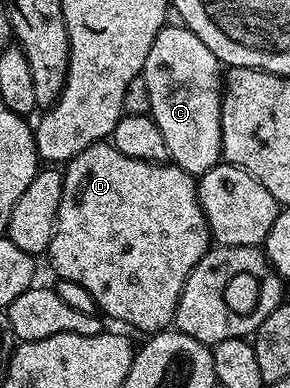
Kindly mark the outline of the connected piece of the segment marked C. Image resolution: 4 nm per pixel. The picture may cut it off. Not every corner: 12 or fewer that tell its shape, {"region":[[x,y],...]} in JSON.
{"region":[[165,24],[142,80],[169,158],[221,160],[222,62]]}

